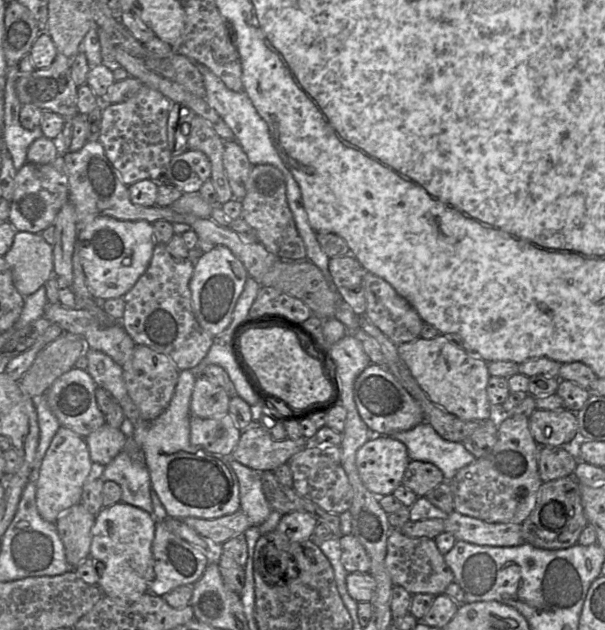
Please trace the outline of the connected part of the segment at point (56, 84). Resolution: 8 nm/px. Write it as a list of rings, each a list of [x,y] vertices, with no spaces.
[[[57,54],[48,68],[35,69],[32,72],[22,73],[16,81],[16,91],[21,104],[33,104],[42,111],[48,110],[57,113],[63,119],[69,120],[79,113],[77,107],[78,86],[72,79],[71,69],[74,58]]]

